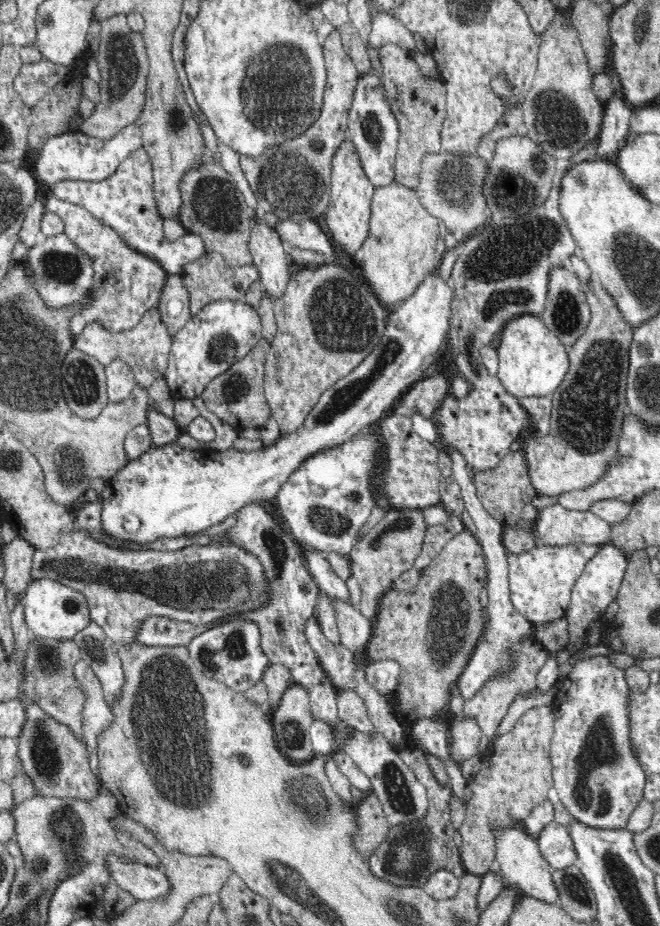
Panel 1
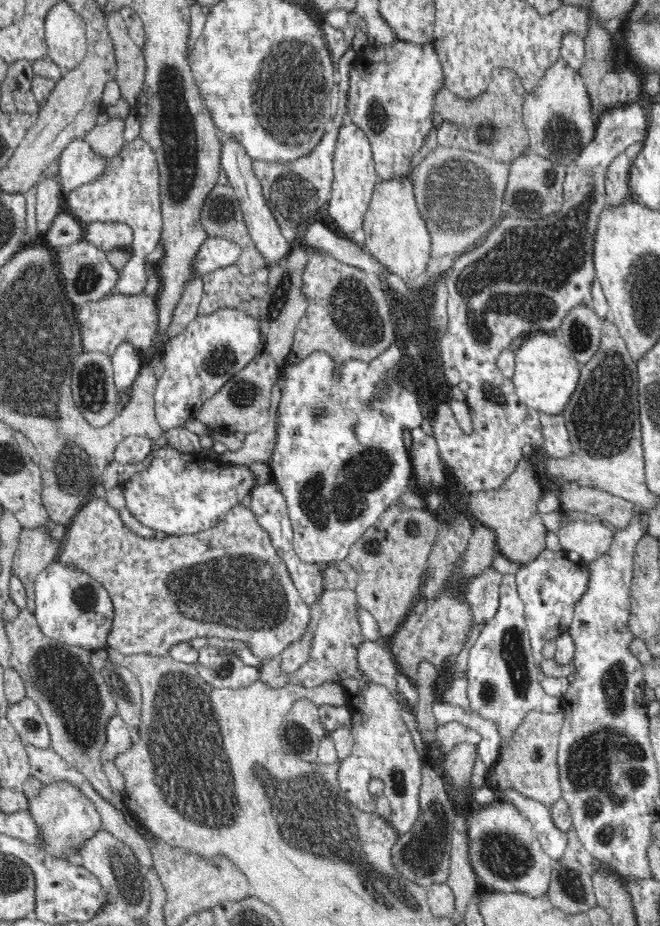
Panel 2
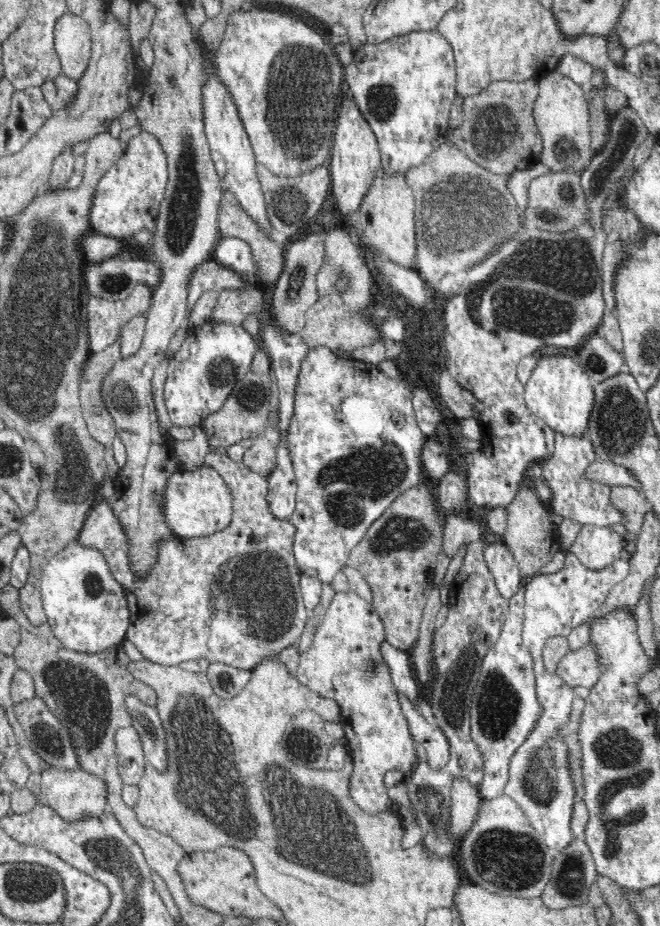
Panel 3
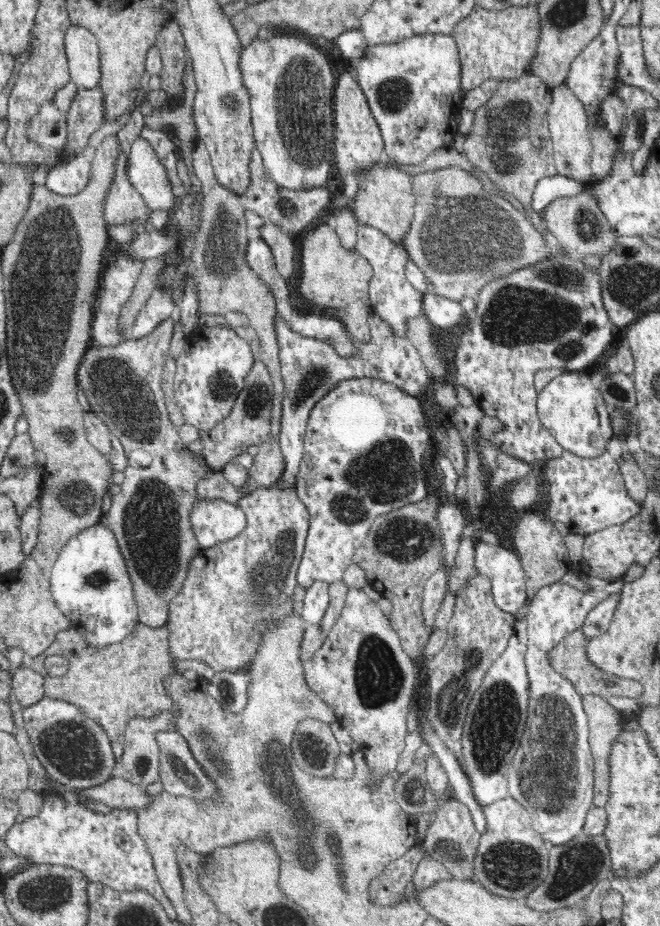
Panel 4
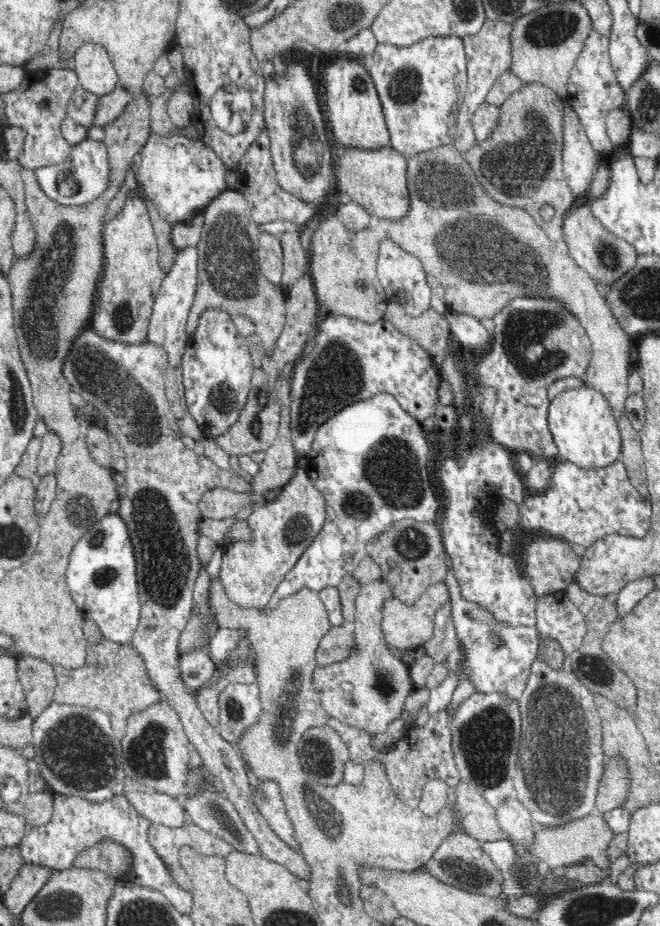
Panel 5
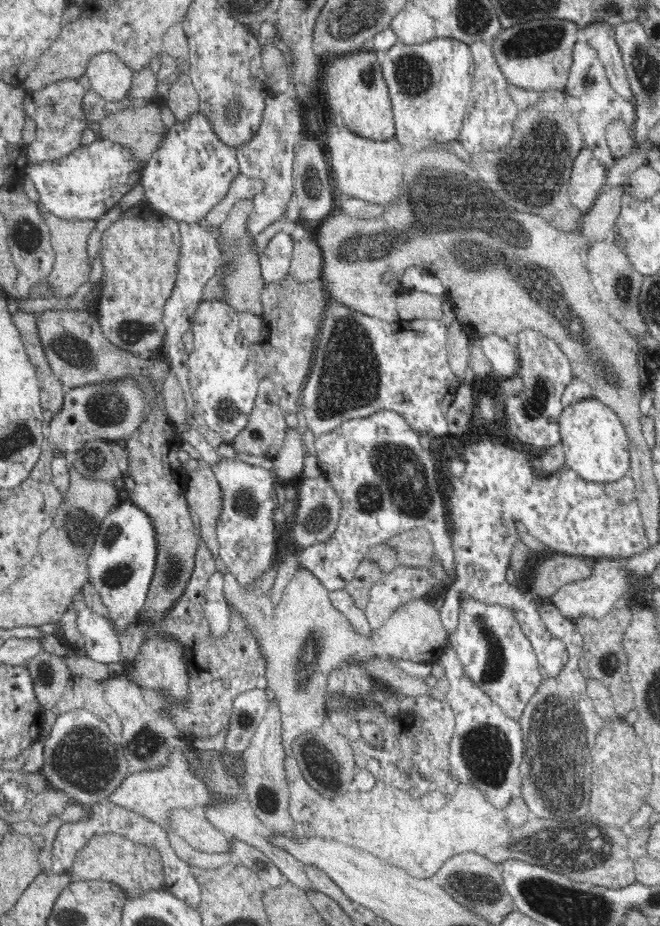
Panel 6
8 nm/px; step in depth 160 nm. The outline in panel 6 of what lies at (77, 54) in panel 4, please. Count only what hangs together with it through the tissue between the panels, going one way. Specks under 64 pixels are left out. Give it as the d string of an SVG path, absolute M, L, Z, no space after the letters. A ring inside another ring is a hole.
M113 52L95 54L87 64L86 72L91 90L110 102L126 104L128 90L135 74L124 61Z

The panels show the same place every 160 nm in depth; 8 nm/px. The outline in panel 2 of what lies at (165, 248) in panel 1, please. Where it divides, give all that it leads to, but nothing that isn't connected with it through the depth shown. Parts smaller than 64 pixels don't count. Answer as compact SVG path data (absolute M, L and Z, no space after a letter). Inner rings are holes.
M141 136L134 137L123 144L121 151L97 179L64 194L63 200L65 211L80 222L120 222L132 229L133 254L118 272L120 278L114 288L122 295L140 294L149 281L146 256L156 250L163 229L159 166L152 147ZM206 238L194 258L194 274L202 276L218 268L236 265L240 245L224 238Z

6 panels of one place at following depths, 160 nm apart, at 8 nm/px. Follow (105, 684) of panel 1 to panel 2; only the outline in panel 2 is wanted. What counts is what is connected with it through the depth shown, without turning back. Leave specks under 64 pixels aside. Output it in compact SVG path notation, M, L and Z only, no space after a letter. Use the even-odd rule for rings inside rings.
M94 496L84 508L80 508L66 529L66 536L57 560L74 565L88 573L94 582L102 584L114 603L114 620L105 648L96 653L98 670L108 683L108 689L116 701L116 712L128 725L136 740L142 720L142 689L135 674L121 665L112 663L107 648L112 647L125 654L151 654L169 656L172 646L192 638L216 636L222 640L240 640L250 647L251 654L269 660L278 658L289 644L299 641L310 622L310 606L299 597L284 561L276 553L270 533L258 523L252 509L242 503L233 506L224 520L215 527L192 535L168 535L159 540L142 537L120 517L118 507L112 507L106 499Z

